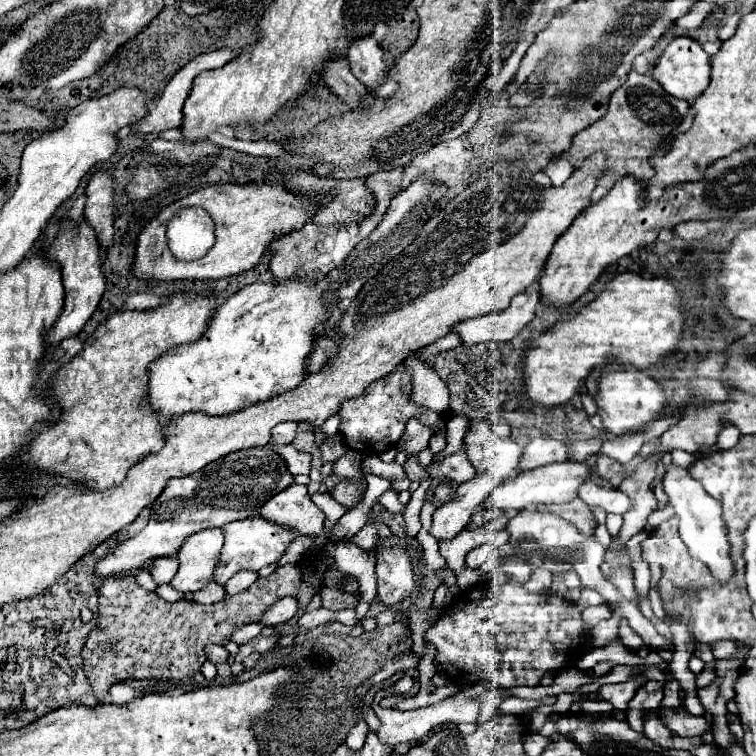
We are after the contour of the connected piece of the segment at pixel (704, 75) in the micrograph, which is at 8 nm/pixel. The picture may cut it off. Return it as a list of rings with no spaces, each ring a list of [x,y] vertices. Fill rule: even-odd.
[[[676,37],[666,49],[664,53],[658,57],[652,77],[660,83],[660,87],[668,93],[674,95],[678,99],[684,101],[694,101],[710,83],[710,57],[706,55],[706,51],[702,49],[702,45],[690,37]]]

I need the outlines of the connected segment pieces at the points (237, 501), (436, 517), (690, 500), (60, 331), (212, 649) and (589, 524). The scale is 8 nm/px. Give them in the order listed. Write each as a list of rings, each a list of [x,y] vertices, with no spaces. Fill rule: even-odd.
[[[268,447],[242,449],[214,463],[208,463],[206,469],[196,471],[190,477],[170,479],[162,495],[150,505],[152,517],[148,525],[132,539],[120,543],[112,553],[104,555],[96,563],[94,571],[96,575],[118,575],[138,571],[156,557],[174,555],[182,547],[182,543],[196,531],[208,527],[224,527],[230,521],[258,515],[260,507],[270,497],[284,491],[292,483],[294,477],[288,471],[286,461]]]
[[[478,419],[470,425],[466,437],[464,437],[464,443],[466,443],[466,453],[468,453],[468,459],[470,463],[474,465],[476,469],[476,477],[458,485],[452,499],[446,501],[444,505],[440,505],[434,515],[432,515],[432,527],[430,527],[430,535],[436,537],[438,541],[444,541],[444,539],[452,539],[456,537],[464,527],[466,523],[470,521],[470,517],[478,511],[478,507],[482,505],[482,501],[494,491],[494,487],[498,483],[502,483],[502,479],[508,479],[510,473],[518,467],[520,463],[520,457],[522,457],[522,447],[516,445],[512,439],[498,439],[494,433],[492,433],[492,423],[486,421],[486,419]]]
[[[672,465],[664,479],[662,479],[662,489],[668,495],[670,505],[674,507],[674,513],[678,515],[678,531],[682,541],[688,545],[690,555],[698,561],[704,561],[714,575],[716,581],[722,585],[728,583],[734,575],[734,561],[730,559],[730,541],[728,541],[728,527],[722,519],[722,505],[718,499],[710,497],[704,487],[690,477],[690,473],[678,465]]]
[[[64,217],[62,231],[52,241],[46,255],[60,263],[64,285],[64,311],[58,317],[58,321],[50,329],[46,329],[46,333],[44,333],[46,345],[54,347],[60,341],[74,337],[82,331],[82,327],[92,317],[92,313],[96,311],[96,307],[102,299],[106,281],[104,281],[102,271],[100,271],[100,247],[98,247],[98,241],[96,241],[96,233],[86,221],[72,221],[70,217]]]
[[[206,645],[204,651],[206,651],[206,657],[214,663],[220,663],[220,661],[228,659],[228,651],[224,649],[224,645]]]
[[[576,497],[570,503],[562,503],[562,505],[538,505],[536,509],[540,513],[552,513],[552,515],[558,515],[558,517],[570,521],[584,535],[592,535],[594,529],[598,527],[598,521],[594,519],[592,511],[580,497]]]

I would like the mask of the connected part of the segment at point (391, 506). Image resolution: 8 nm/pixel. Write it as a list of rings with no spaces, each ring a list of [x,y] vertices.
[[[388,489],[384,491],[380,497],[378,497],[378,503],[388,509],[390,513],[404,513],[404,505],[398,503],[398,493],[394,489]]]

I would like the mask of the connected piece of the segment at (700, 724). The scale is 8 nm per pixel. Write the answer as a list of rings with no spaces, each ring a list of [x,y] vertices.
[[[662,705],[662,719],[668,729],[672,729],[678,735],[704,735],[710,731],[710,721],[706,717],[694,717],[688,711],[670,711]]]

